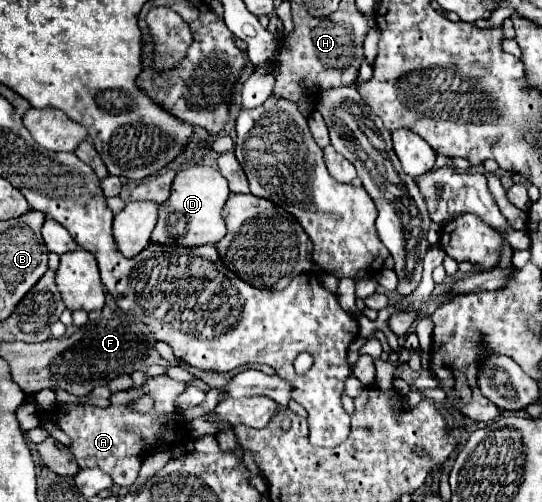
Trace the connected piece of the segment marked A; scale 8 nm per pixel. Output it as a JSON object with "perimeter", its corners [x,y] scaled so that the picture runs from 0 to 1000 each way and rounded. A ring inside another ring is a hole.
{"perimeter":[[[277,749],[262,769],[240,769],[236,777],[210,781],[203,789],[207,809],[162,809],[162,805],[111,805],[100,825],[100,845],[133,876],[125,888],[148,932],[185,932],[207,948],[218,968],[244,968],[251,960],[262,916],[284,896],[317,892],[339,884],[351,873],[343,841],[325,817],[325,793],[343,777],[339,761],[317,757],[310,749]],[[258,785],[277,785],[284,793],[284,817],[277,825],[255,825],[232,817],[232,801],[247,801]],[[306,829],[306,841],[292,833]]]}

